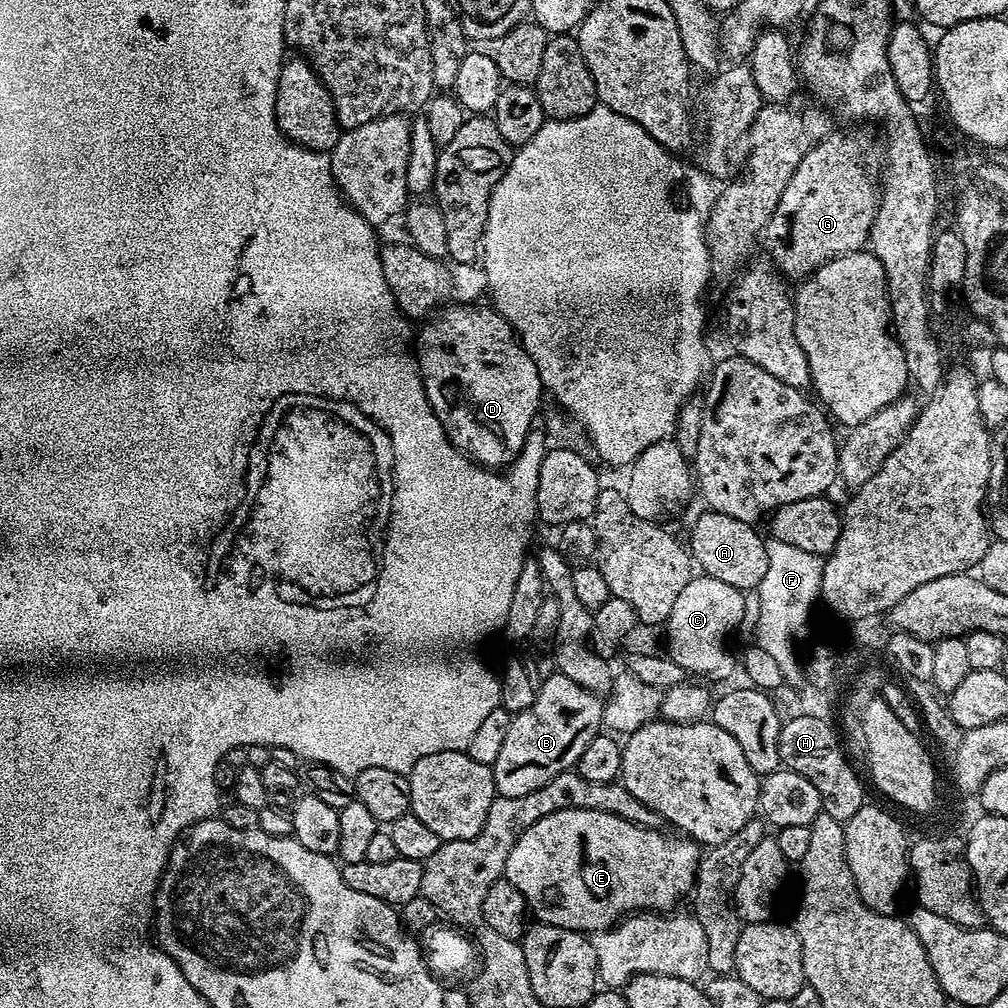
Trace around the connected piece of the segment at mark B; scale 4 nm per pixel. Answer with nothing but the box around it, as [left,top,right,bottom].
[490,670,605,798]

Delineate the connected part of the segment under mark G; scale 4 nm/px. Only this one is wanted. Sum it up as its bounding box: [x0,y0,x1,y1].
[762,124,883,279]

